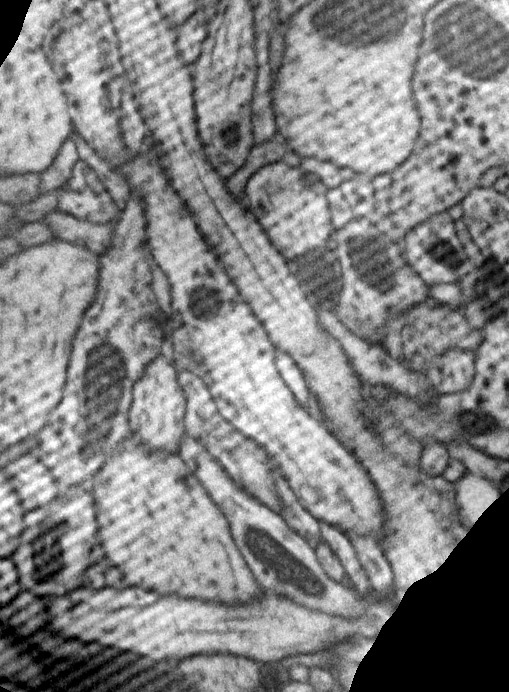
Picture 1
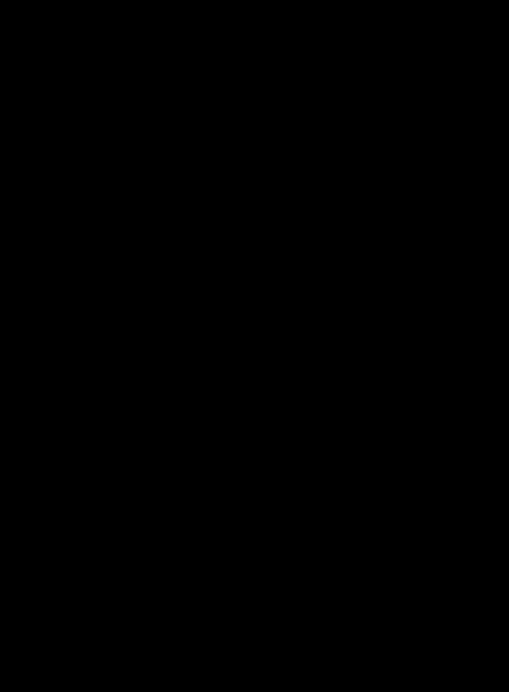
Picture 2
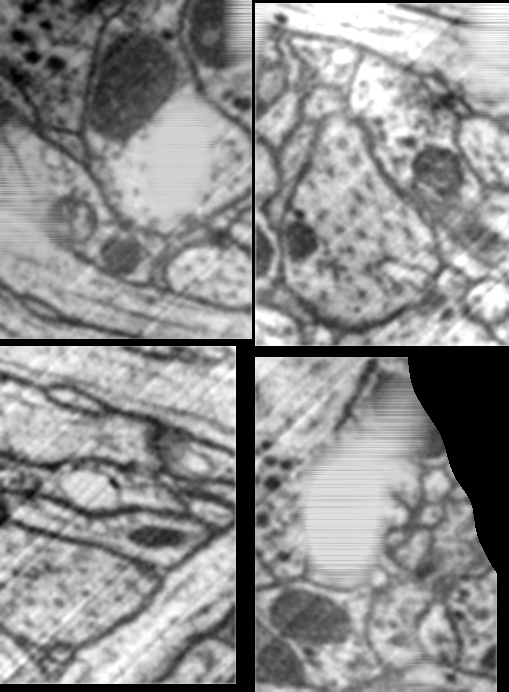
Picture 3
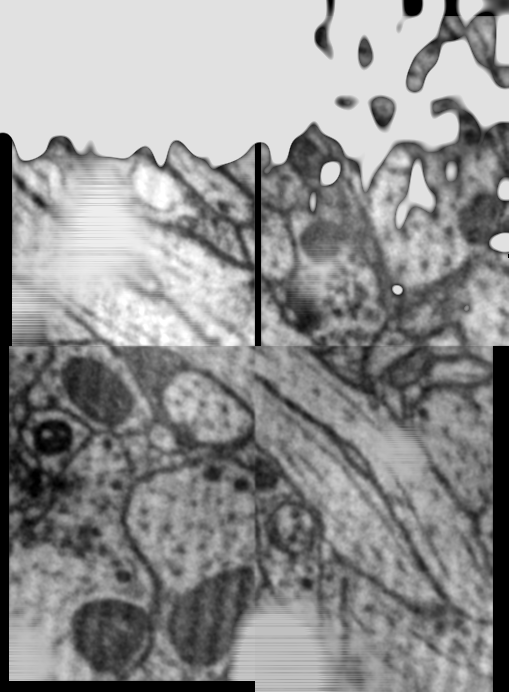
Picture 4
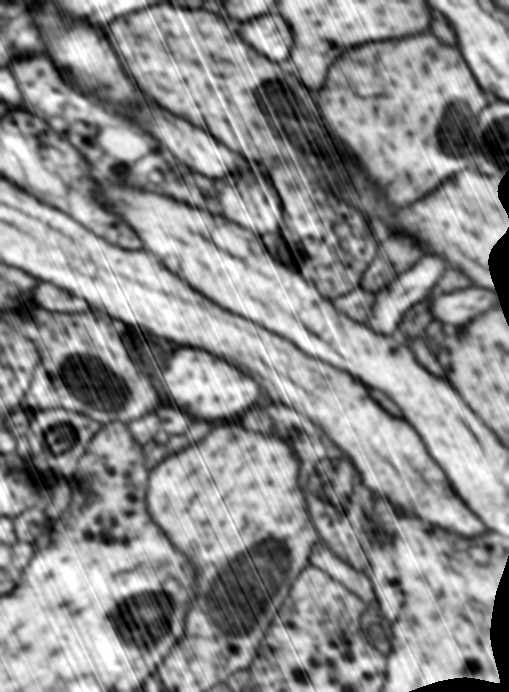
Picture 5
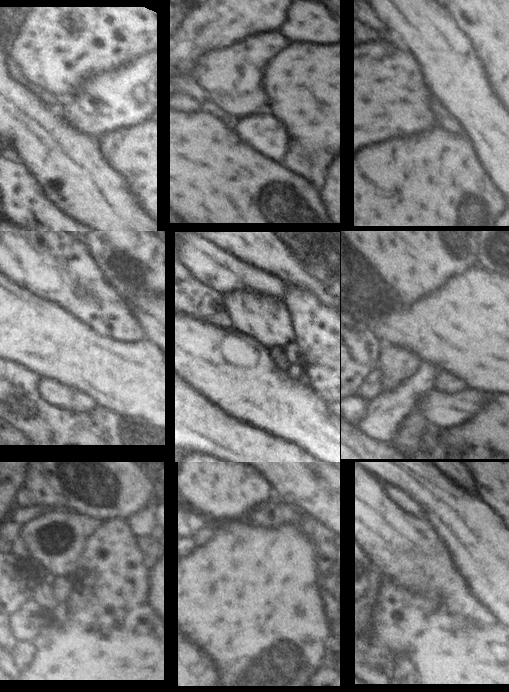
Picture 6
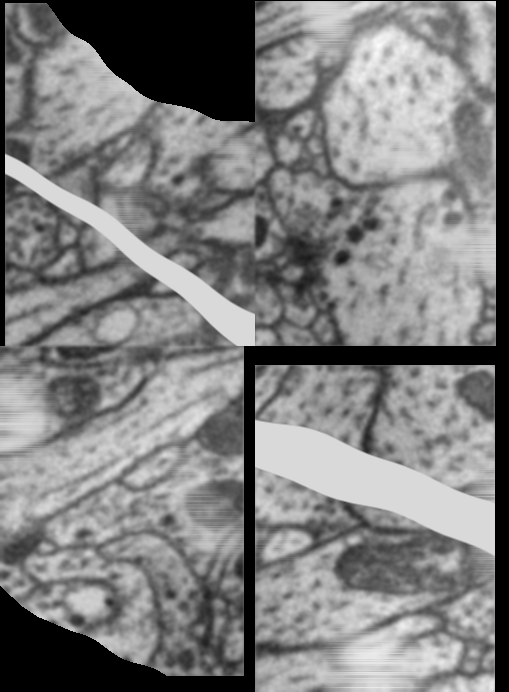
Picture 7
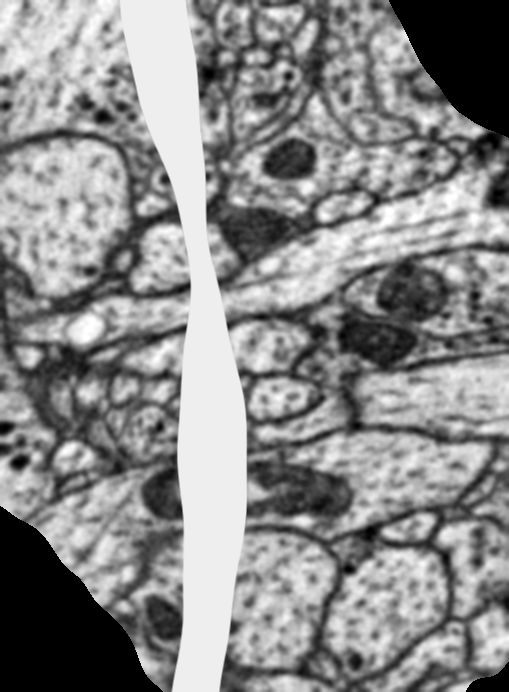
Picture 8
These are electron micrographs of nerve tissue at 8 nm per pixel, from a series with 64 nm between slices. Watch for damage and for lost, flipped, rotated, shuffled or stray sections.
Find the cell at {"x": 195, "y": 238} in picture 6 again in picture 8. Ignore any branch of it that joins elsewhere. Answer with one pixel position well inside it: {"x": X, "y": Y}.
{"x": 329, "y": 414}

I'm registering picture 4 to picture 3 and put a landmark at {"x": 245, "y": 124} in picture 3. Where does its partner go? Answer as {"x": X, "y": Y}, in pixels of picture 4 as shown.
{"x": 120, "y": 540}

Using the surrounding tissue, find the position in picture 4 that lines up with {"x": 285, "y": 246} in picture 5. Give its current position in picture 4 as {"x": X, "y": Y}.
{"x": 297, "y": 306}

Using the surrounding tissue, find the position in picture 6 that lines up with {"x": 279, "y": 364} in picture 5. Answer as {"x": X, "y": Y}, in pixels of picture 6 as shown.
{"x": 290, "y": 465}

